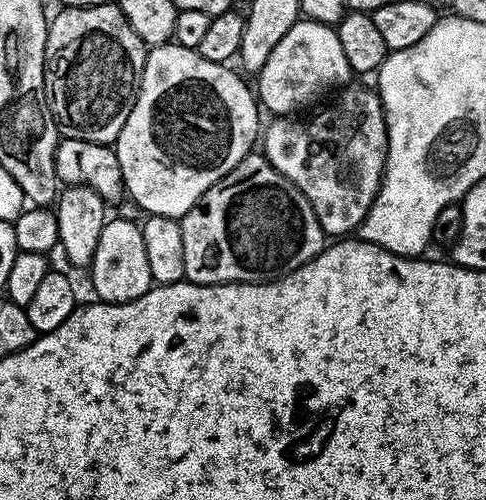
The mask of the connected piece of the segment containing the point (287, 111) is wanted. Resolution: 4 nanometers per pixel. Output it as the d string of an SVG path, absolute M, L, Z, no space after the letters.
M301 18L295 26L291 26L291 30L287 30L287 34L283 34L279 46L267 54L267 62L263 62L260 72L255 76L255 95L266 113L269 111L273 112L269 114L274 117L289 118L304 113L301 112L304 108L312 109L320 105L326 98L346 87L354 76L353 67L343 54L336 27Z

